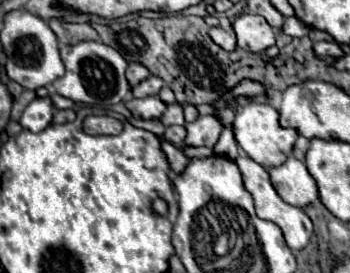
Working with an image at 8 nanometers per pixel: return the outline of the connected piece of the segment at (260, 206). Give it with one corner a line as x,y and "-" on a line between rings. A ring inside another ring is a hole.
240,155
240,157
236,159
236,163
238,163
240,171
242,171
246,189
248,189
248,191
252,193
252,197
254,197
256,215
258,215
260,219
268,219
268,221
276,223
276,225
282,229
284,239
286,239
286,243
288,243
288,247
290,247
292,251
298,251
298,249
306,247
308,241
310,241
310,235
312,235
312,221
308,219
308,215
306,215
302,209
292,207
292,205
288,205
288,203
284,203
284,201
280,199
280,195
276,193
276,189
274,189
274,185
272,185
272,179
268,177
268,171
266,171
262,165
258,165
256,161
252,161
252,159
246,157
246,155

